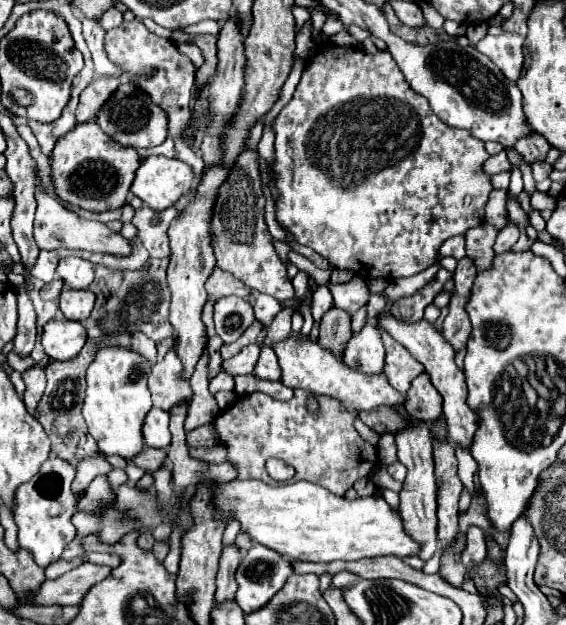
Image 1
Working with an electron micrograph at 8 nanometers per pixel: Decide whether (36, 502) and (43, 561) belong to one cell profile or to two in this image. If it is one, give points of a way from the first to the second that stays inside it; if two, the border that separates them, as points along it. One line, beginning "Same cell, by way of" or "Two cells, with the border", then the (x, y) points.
Same cell, by way of (43, 557)

